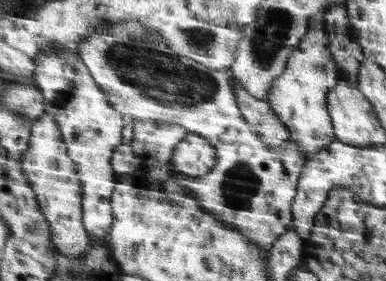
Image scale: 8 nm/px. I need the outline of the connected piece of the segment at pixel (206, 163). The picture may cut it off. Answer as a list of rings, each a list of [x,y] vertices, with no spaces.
[[[190,133],[177,148],[174,164],[176,170],[190,176],[206,176],[218,166],[220,158],[215,144],[205,136]]]

